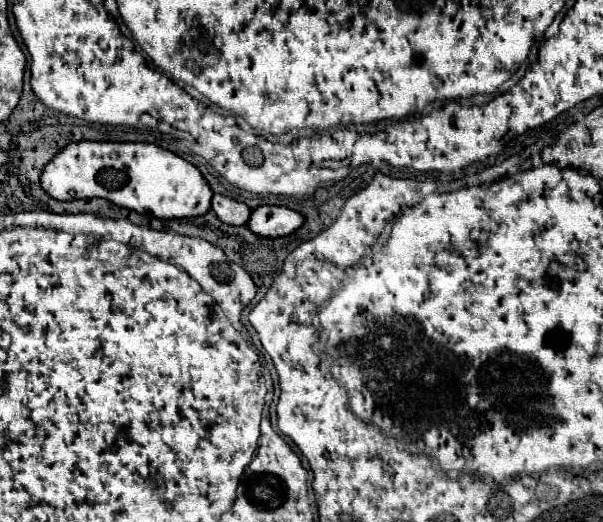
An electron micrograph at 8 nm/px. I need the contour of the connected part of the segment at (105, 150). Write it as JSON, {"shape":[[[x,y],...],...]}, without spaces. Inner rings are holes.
{"shape":[[[95,140],[69,142],[53,156],[53,160],[41,172],[41,188],[55,200],[107,198],[117,206],[131,208],[141,214],[151,212],[157,218],[201,216],[211,208],[211,196],[213,196],[205,178],[193,164],[185,162],[183,158],[161,146],[141,144],[141,142],[95,142]]]}

